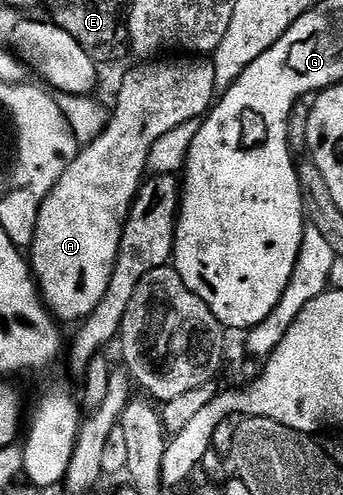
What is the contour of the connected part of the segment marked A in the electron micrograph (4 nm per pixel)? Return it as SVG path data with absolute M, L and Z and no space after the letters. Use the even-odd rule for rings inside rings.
M180 58L140 62L137 63L140 64L137 68L132 68L125 74L124 81L120 84L120 93L116 96L116 109L111 109L108 125L98 138L77 151L74 162L70 162L62 178L58 178L58 182L42 202L36 223L36 236L30 249L30 267L42 299L57 321L83 322L96 309L98 302L102 302L112 281L124 222L128 219L128 211L136 201L136 193L140 191L145 179L148 155L154 142L158 142L162 134L170 134L170 130L186 122L200 120L217 99L216 71L211 59L172 59Z

